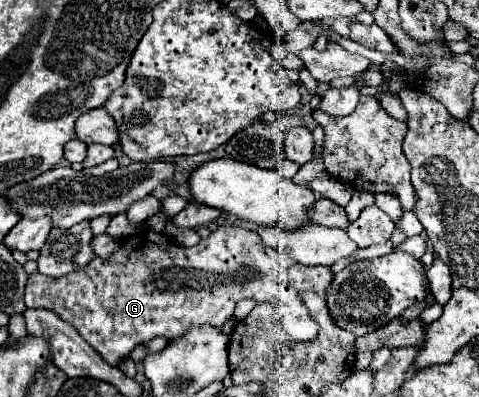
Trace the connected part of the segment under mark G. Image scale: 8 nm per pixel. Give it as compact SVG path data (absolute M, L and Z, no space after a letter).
M220 226L192 248L174 244L168 238L162 238L160 242L162 244L150 240L148 244L146 236L130 236L120 242L120 250L110 254L110 258L102 260L96 256L74 274L66 274L62 278L46 278L40 272L30 274L24 302L28 308L48 308L62 314L62 318L70 322L78 334L112 366L120 366L120 360L128 358L136 346L148 344L158 336L178 340L194 326L214 326L222 330L226 320L234 314L236 304L246 298L256 300L258 304L276 304L278 320L294 342L312 342L318 338L320 326L310 316L300 292L316 292L324 296L334 280L330 266L302 266L288 254L282 254L282 250L266 250L262 242L258 242L258 234L240 226Z

